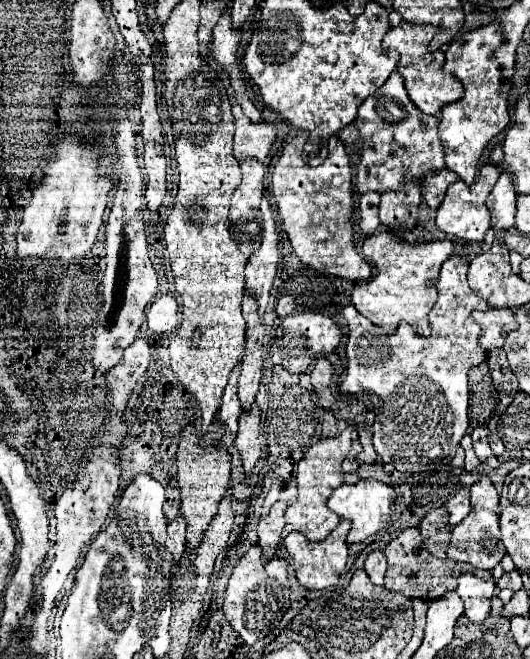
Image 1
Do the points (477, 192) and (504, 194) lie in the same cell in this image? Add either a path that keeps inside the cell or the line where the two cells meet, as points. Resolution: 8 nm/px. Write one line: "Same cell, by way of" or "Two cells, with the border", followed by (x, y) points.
Two cells, with the border (492, 228), (491, 213), (486, 205), (486, 199), (498, 182), (501, 171)

